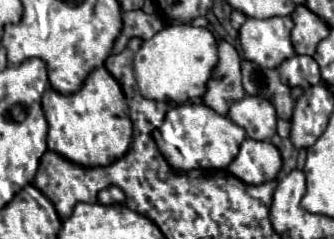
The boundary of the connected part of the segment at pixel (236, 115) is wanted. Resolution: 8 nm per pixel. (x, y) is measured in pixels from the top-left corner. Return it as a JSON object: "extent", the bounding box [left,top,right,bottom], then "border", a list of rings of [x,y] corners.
{"extent":[229,96,277,140],"border":[[[245,96],[233,102],[229,108],[229,118],[245,128],[247,136],[253,140],[269,140],[277,132],[277,114],[271,102],[261,96]]]}

